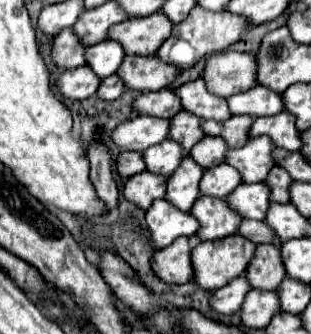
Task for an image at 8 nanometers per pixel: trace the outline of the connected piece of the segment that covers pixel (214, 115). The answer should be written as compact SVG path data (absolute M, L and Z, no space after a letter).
M202 79L184 83L174 93L180 97L182 109L194 113L200 119L214 119L214 121L230 119L230 109L226 109L226 99L208 93Z

